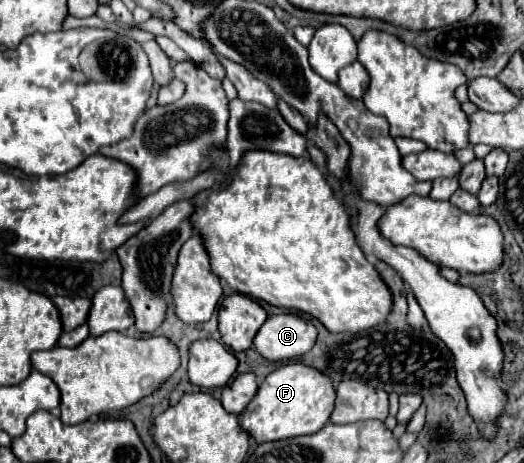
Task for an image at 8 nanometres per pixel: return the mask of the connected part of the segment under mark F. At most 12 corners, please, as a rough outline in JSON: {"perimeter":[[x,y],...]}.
{"perimeter":[[307,365],[265,377],[239,415],[255,443],[317,433],[335,387]]}

